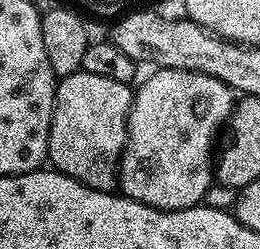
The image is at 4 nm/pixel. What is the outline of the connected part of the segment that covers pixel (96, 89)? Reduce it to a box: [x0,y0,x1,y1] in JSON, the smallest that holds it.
[48,71,135,193]

